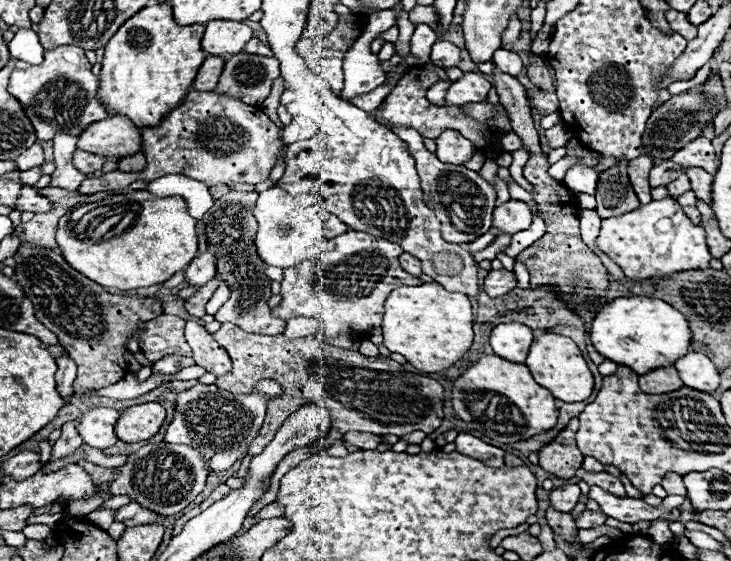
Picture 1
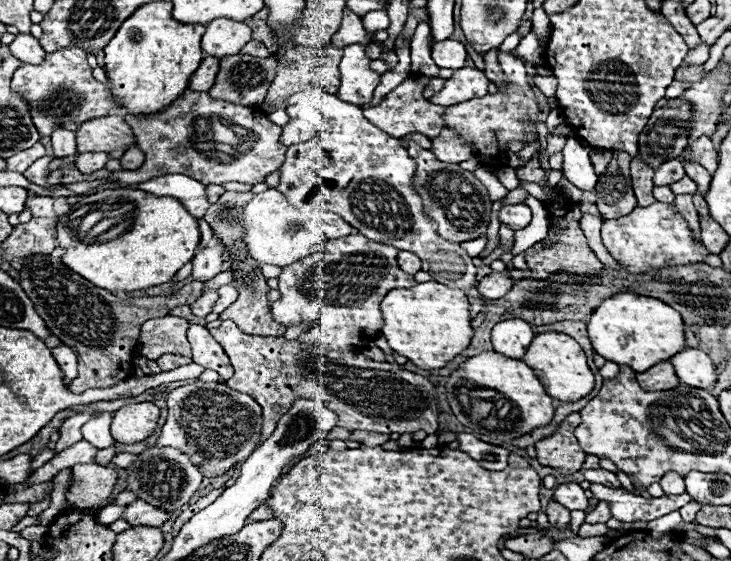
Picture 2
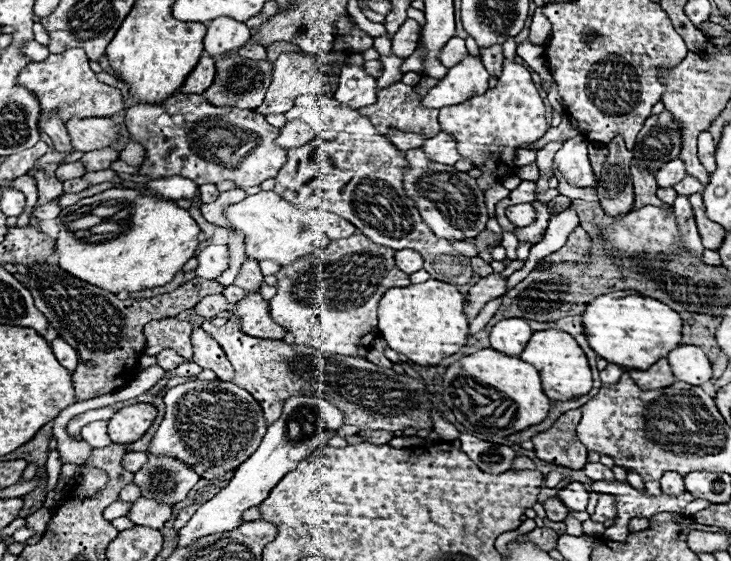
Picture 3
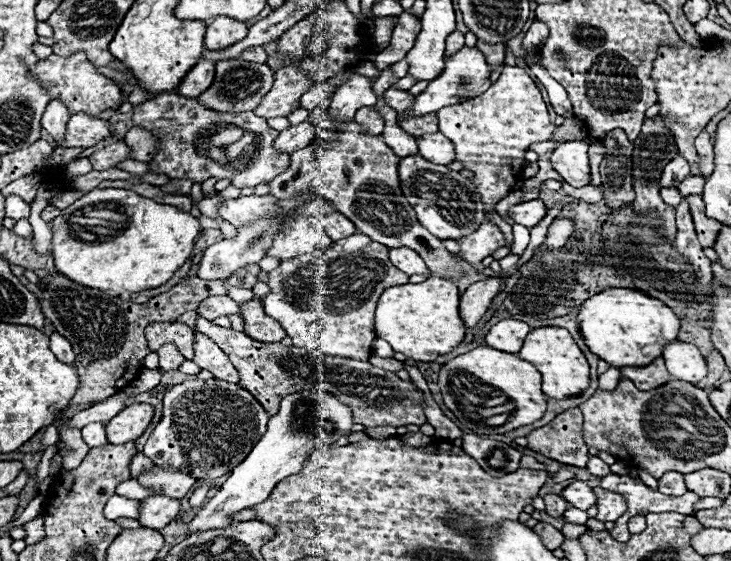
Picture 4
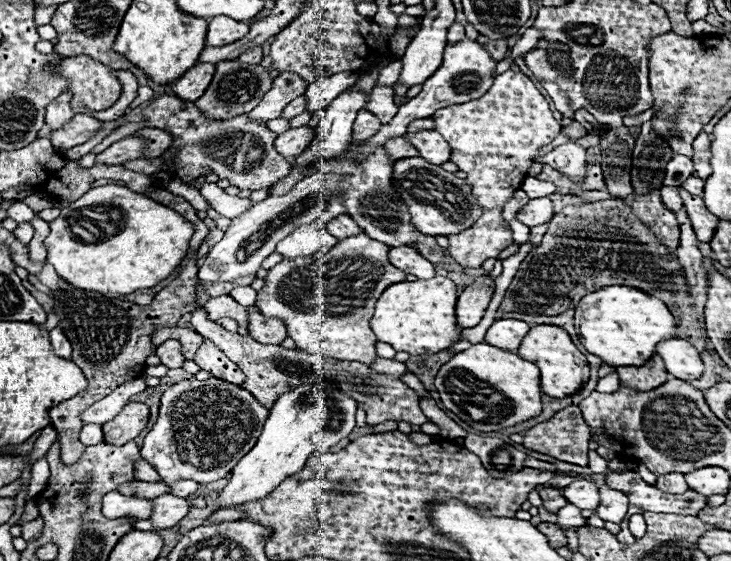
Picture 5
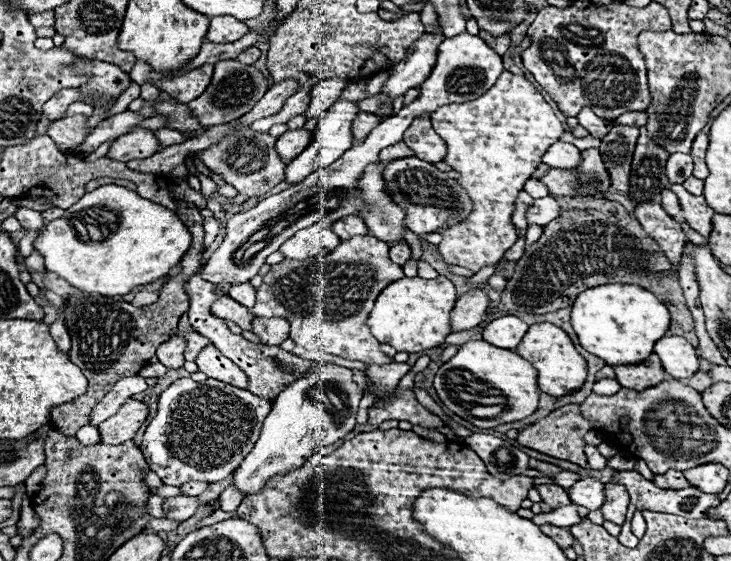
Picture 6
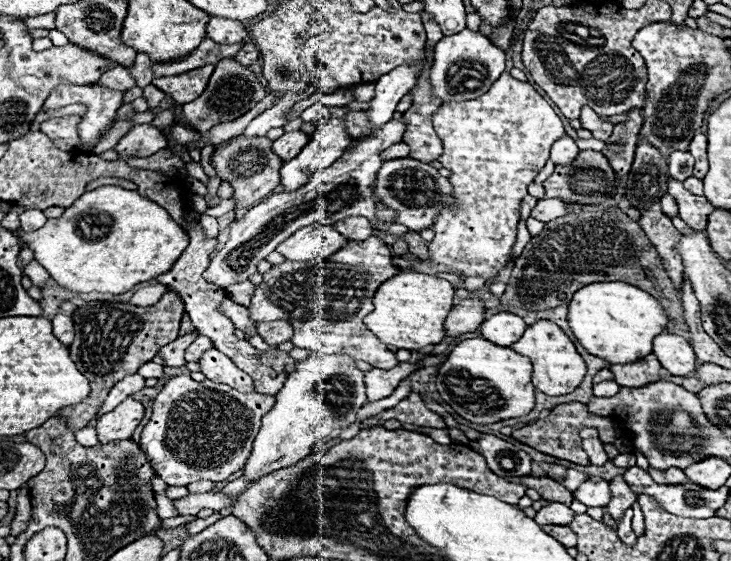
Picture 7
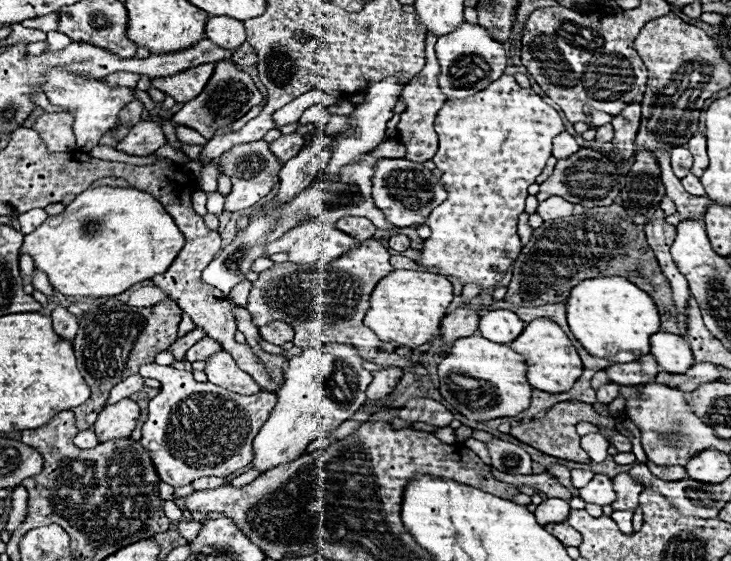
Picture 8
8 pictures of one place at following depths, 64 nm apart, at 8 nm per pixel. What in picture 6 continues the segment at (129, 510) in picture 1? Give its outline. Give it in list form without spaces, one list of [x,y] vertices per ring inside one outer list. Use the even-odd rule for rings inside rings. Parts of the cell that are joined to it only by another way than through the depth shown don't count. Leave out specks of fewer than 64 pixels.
[[[174,496],[174,498],[166,498],[162,508],[168,520],[184,522],[196,512],[198,506],[200,506],[200,500],[194,496]]]

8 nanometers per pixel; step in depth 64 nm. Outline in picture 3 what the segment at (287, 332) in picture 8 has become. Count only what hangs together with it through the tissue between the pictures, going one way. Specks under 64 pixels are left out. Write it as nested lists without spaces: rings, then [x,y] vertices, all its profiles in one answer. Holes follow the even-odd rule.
[[[260,290],[250,292],[246,298],[242,298],[234,306],[232,314],[240,320],[240,330],[248,336],[280,340],[286,334],[286,330],[280,324],[270,320],[270,306],[262,298]]]

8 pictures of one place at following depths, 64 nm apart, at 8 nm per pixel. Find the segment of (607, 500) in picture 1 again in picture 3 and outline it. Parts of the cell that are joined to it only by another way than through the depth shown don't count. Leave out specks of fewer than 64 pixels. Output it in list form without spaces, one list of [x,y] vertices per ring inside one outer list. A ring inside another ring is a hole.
[[[592,482],[592,492],[610,494],[616,500],[616,524],[604,532],[608,540],[626,540],[628,522],[632,518],[652,518],[662,512],[682,512],[682,508],[694,500],[692,494],[684,492],[680,496],[648,496],[646,492],[634,490],[628,482]]]

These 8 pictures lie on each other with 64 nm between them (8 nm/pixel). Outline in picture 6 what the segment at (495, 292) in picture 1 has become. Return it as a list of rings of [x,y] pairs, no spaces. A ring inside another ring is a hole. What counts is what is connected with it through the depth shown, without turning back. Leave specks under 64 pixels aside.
[[[470,290],[466,292],[464,296],[460,296],[456,300],[456,306],[450,314],[450,324],[452,324],[452,330],[454,332],[460,332],[460,330],[472,330],[476,328],[484,316],[486,316],[486,308],[488,308],[488,294],[484,290]]]

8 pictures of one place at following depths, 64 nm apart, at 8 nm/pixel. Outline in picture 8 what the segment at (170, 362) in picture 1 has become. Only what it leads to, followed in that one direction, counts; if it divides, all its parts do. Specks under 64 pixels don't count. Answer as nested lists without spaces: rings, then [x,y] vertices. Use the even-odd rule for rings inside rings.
[[[194,328],[192,332],[188,332],[186,336],[178,338],[170,348],[168,352],[174,356],[174,362],[182,362],[184,360],[184,354],[188,348],[192,348],[192,344],[196,344],[196,340],[200,340],[204,336],[204,332],[200,328]]]

